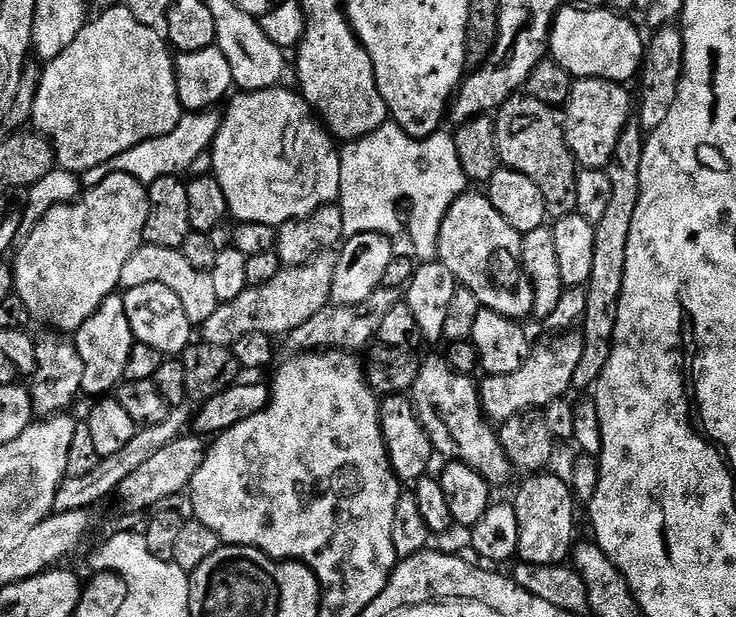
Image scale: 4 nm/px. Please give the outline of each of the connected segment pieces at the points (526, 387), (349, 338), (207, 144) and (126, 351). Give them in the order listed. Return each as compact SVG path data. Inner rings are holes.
M556 334L549 344L540 344L529 349L522 366L510 375L483 377L479 381L480 407L489 421L502 424L512 417L537 408L544 408L556 401L566 390L571 389L574 370L582 358L584 345L576 334Z
M383 286L376 289L374 294L364 302L354 304L329 304L314 314L309 321L287 333L284 342L288 352L292 354L308 354L317 350L339 350L343 352L356 352L364 347L379 333L382 319L386 318L390 310L401 303L402 294L399 289L387 289Z
M217 109L184 114L178 126L170 134L150 139L126 151L113 161L113 169L130 174L145 186L152 184L160 177L181 175L191 169L198 156L211 149L211 144L220 129L221 119L221 113Z
M118 294L107 296L74 334L74 345L83 364L81 391L91 398L111 393L123 381L126 362L135 343L123 297Z

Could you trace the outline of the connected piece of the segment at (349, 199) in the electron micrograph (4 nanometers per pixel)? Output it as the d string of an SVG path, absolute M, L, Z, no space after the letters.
M386 122L376 131L360 140L345 143L340 153L340 190L338 207L342 214L342 226L345 237L357 236L360 233L382 233L391 237L393 230L399 228L398 206L406 202L414 211L416 231L412 234L413 257L417 263L435 263L438 258L437 240L441 233L441 224L445 220L450 206L469 187L470 181L462 170L458 160L455 137L446 130L436 132L426 139L415 140L405 134L394 122Z

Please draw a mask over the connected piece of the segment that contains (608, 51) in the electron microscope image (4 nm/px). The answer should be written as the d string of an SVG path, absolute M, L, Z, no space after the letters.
M561 7L552 24L551 59L559 62L572 77L581 80L635 81L644 62L646 40L628 19L627 15L607 7Z

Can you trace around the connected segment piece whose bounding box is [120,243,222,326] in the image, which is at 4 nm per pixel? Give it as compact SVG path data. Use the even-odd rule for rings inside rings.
M141 243L140 248L134 250L130 258L126 258L126 266L122 266L120 288L127 290L147 284L161 284L174 290L174 294L178 294L178 299L182 302L182 310L186 310L186 318L190 318L194 326L203 326L210 314L214 314L214 310L222 303L214 294L214 282L210 282L208 273L194 270L194 266L186 262L183 251L179 248Z

